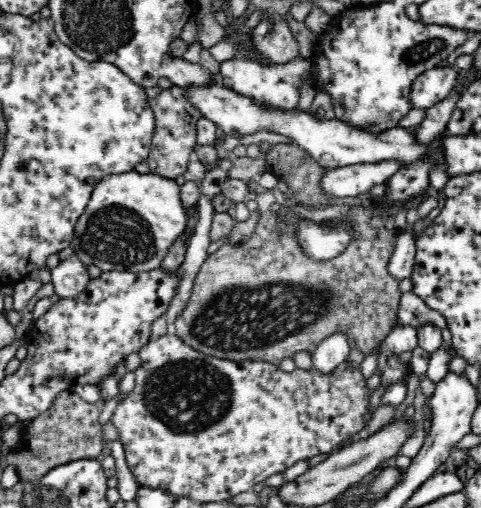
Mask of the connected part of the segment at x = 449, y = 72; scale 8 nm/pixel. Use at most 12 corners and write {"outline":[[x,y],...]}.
{"outline":[[449,65],[422,72],[410,85],[410,109],[444,99],[460,70]]}

